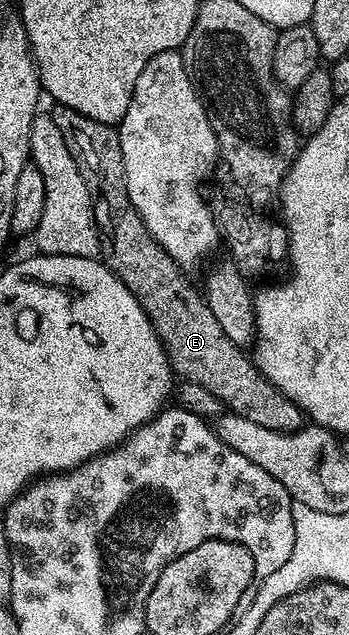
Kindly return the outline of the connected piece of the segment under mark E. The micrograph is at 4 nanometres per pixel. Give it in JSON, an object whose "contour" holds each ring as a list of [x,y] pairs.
{"contour":[[[55,104],[52,116],[56,127],[64,135],[64,143],[68,143],[68,151],[72,159],[76,159],[76,167],[80,167],[80,175],[84,175],[84,183],[88,187],[90,196],[94,198],[94,218],[100,230],[102,239],[101,256],[106,266],[115,273],[136,295],[140,307],[148,315],[153,323],[158,338],[166,349],[170,360],[170,367],[179,378],[187,377],[194,385],[199,385],[206,393],[211,393],[218,401],[226,404],[229,412],[240,415],[244,419],[252,419],[252,423],[260,423],[260,427],[268,427],[272,431],[281,433],[295,433],[303,428],[304,414],[288,395],[284,395],[279,389],[259,371],[257,364],[245,357],[243,350],[220,328],[216,323],[216,315],[208,307],[205,296],[194,290],[194,285],[189,281],[183,268],[171,259],[166,249],[148,231],[144,219],[136,211],[132,199],[128,195],[126,176],[124,175],[124,155],[120,151],[120,139],[115,126],[105,125],[96,119],[88,119],[88,115],[80,115],[80,111],[72,111],[72,107],[64,107]]]}

